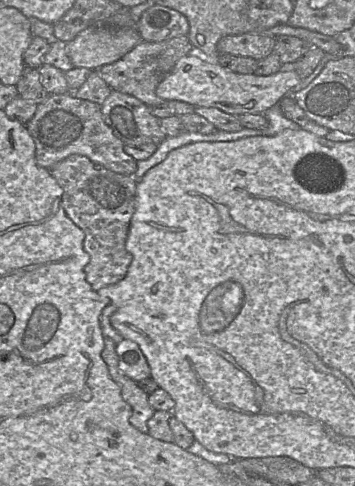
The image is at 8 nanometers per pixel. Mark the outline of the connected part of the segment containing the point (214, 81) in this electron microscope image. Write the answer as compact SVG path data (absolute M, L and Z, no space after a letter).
M193 52L176 63L157 86L156 94L164 101L177 100L194 107L214 107L238 117L244 114L263 114L288 95L299 82L300 77L292 68L283 68L269 76L239 74L222 67L214 59Z

